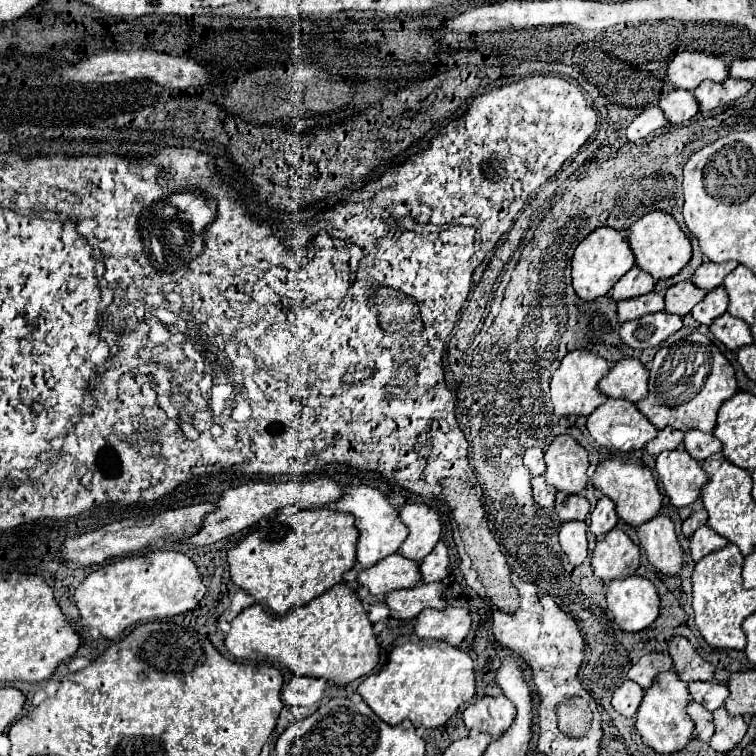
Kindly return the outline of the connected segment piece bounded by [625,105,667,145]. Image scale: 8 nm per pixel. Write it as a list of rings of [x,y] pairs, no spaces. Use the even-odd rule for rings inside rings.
[[[653,105],[653,107],[647,107],[643,113],[639,113],[627,127],[625,131],[625,137],[627,137],[627,143],[645,143],[647,137],[651,137],[651,133],[659,131],[661,127],[667,125],[667,119],[663,115],[663,111]]]

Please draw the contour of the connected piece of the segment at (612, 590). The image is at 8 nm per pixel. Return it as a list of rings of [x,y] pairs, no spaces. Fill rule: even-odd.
[[[641,575],[615,579],[605,585],[607,607],[623,631],[641,631],[659,615],[659,595],[653,583]]]

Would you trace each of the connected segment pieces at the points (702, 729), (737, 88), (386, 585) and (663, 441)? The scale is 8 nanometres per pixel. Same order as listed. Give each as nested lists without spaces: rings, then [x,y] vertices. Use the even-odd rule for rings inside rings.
[[[691,701],[691,703],[687,705],[687,713],[689,713],[689,715],[691,715],[691,719],[695,721],[695,733],[693,733],[693,735],[695,735],[695,739],[709,741],[709,739],[711,739],[711,735],[713,735],[713,731],[715,731],[711,711],[707,711],[707,709],[703,709],[703,705],[699,705],[699,703]]]
[[[727,79],[723,83],[715,83],[715,81],[703,81],[703,85],[699,85],[693,95],[699,103],[699,111],[711,111],[719,105],[727,105],[733,103],[735,99],[743,97],[749,89],[751,89],[751,81],[739,81],[739,79]]]
[[[399,553],[379,561],[371,569],[363,569],[357,577],[357,581],[365,587],[369,587],[371,595],[381,595],[407,589],[423,583],[423,577],[419,573],[419,563],[411,561]]]
[[[665,427],[665,429],[661,429],[659,431],[659,435],[655,437],[655,439],[651,439],[649,443],[647,443],[647,453],[649,455],[653,455],[653,457],[657,457],[659,453],[663,453],[663,451],[671,451],[671,449],[677,449],[679,447],[679,443],[683,441],[683,431],[679,431],[679,429],[673,429],[673,427]]]

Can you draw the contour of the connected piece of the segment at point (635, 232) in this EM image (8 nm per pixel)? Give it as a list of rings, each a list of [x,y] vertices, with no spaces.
[[[651,211],[643,215],[635,225],[629,229],[629,245],[635,253],[637,265],[653,275],[659,277],[673,277],[679,273],[689,261],[691,261],[691,239],[683,233],[683,229],[677,225],[677,221],[671,217],[671,213],[665,211]]]

